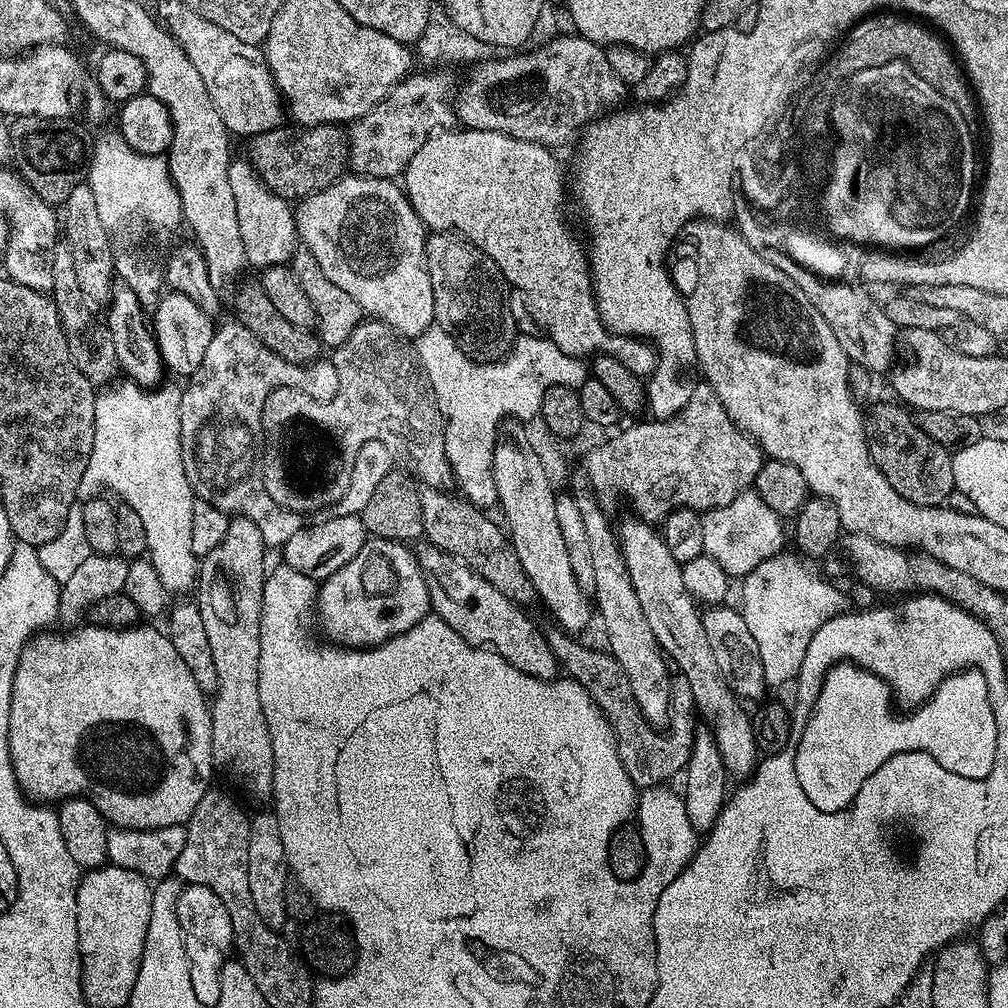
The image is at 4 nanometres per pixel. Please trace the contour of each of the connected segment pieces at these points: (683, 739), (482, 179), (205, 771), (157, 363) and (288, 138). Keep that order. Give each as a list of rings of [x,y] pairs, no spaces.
[[[559,626],[545,627],[543,629],[546,642],[550,650],[556,655],[557,661],[562,665],[571,679],[587,688],[588,693],[594,698],[596,705],[604,711],[604,717],[610,722],[616,739],[618,758],[622,758],[622,766],[626,774],[630,774],[633,784],[637,789],[654,788],[669,783],[675,772],[683,773],[688,766],[688,755],[692,752],[692,737],[694,735],[694,723],[692,715],[697,715],[694,694],[690,694],[690,682],[682,678],[673,679],[672,682],[672,706],[666,730],[657,730],[648,723],[648,719],[640,713],[638,702],[630,690],[630,682],[618,666],[611,652],[596,648],[587,648],[579,644],[579,639],[573,638]]]
[[[477,128],[459,130],[460,132],[456,131],[437,131],[436,135],[431,136],[425,142],[422,150],[418,150],[418,154],[414,154],[414,158],[410,158],[410,162],[404,167],[402,173],[404,195],[408,197],[408,201],[412,204],[412,209],[418,214],[418,218],[423,222],[425,229],[432,232],[450,232],[455,230],[465,240],[468,240],[486,253],[498,266],[498,270],[502,270],[502,274],[508,279],[509,285],[527,300],[529,308],[537,320],[539,320],[539,327],[543,329],[548,339],[554,342],[554,346],[558,346],[558,350],[581,358],[591,358],[597,354],[613,356],[618,358],[618,362],[622,362],[622,366],[626,366],[626,370],[630,370],[635,376],[641,378],[651,376],[653,370],[656,369],[655,348],[647,340],[642,340],[635,336],[615,335],[609,332],[600,321],[600,315],[596,309],[596,297],[592,294],[592,274],[585,249],[583,247],[580,249],[579,242],[572,237],[571,230],[564,225],[564,168],[556,161],[557,153],[553,149],[544,147],[543,144],[526,142],[522,138],[510,138],[501,132],[483,132]]]
[[[133,626],[131,628],[77,627],[69,636],[55,636],[52,630],[37,634],[29,640],[20,655],[20,665],[14,674],[12,699],[12,725],[10,726],[10,758],[21,788],[33,801],[63,802],[69,798],[87,798],[108,821],[117,828],[150,830],[175,824],[187,825],[198,802],[210,790],[208,784],[214,777],[212,762],[212,714],[206,693],[194,682],[194,674],[186,670],[186,662],[178,658],[178,650],[168,641],[167,635],[156,628]]]
[[[117,279],[110,289],[106,307],[110,342],[114,342],[119,371],[140,387],[155,389],[163,381],[160,379],[166,376],[166,369],[156,345],[156,335],[152,332],[149,313],[142,306],[142,302],[138,302],[138,294],[134,294],[134,290],[130,290],[124,280]]]
[[[320,124],[316,128],[301,127],[296,131],[300,132],[291,132],[288,126],[281,126],[261,136],[253,136],[247,153],[262,182],[289,202],[324,190],[345,175],[349,167],[348,138],[343,127]]]

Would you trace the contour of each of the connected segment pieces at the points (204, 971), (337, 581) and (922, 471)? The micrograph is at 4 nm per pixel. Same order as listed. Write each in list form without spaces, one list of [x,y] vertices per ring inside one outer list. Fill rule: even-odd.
[[[189,884],[181,889],[176,896],[176,913],[188,955],[188,973],[192,989],[201,1005],[215,1005],[220,999],[220,971],[230,959],[234,948],[230,914],[226,914],[226,906],[222,906],[222,898],[218,898],[214,890],[201,884]]]
[[[369,538],[364,541],[362,550],[342,566],[334,574],[330,574],[319,585],[316,593],[314,616],[320,619],[320,628],[333,645],[345,648],[374,648],[376,645],[410,630],[410,626],[418,626],[428,615],[430,602],[429,581],[420,568],[420,561],[411,552],[407,543],[399,540],[381,540]]]
[[[899,403],[876,404],[867,409],[864,433],[870,458],[882,470],[886,482],[918,506],[941,507],[951,497],[956,483],[952,469],[952,452],[920,429],[913,413]],[[912,415],[912,416],[911,416]]]

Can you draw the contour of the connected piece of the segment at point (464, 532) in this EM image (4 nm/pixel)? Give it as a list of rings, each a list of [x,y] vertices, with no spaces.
[[[420,488],[423,539],[454,559],[461,560],[470,571],[486,578],[486,582],[490,582],[490,586],[498,589],[507,600],[513,600],[521,606],[536,604],[536,591],[530,578],[526,578],[526,570],[522,570],[522,562],[518,562],[518,554],[507,531],[499,523],[496,525],[485,509],[476,507],[463,495],[452,494],[451,491],[438,488]]]

